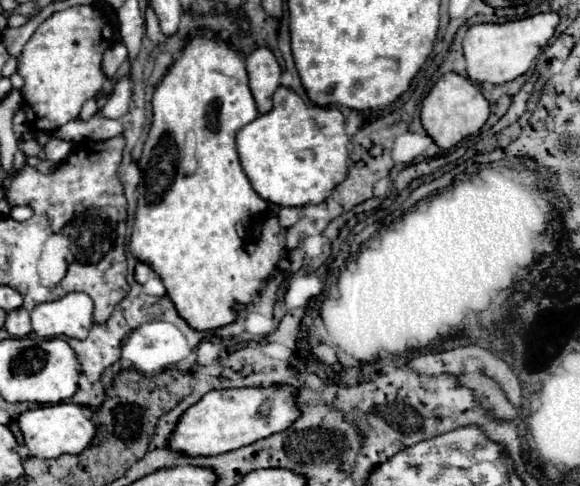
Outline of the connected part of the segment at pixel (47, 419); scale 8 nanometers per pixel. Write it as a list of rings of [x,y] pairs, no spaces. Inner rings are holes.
[[[56,403],[56,405],[40,405],[36,409],[28,409],[18,417],[18,427],[22,431],[24,443],[30,449],[32,457],[54,459],[62,453],[80,453],[94,437],[92,421],[82,413],[82,409],[74,403]]]

